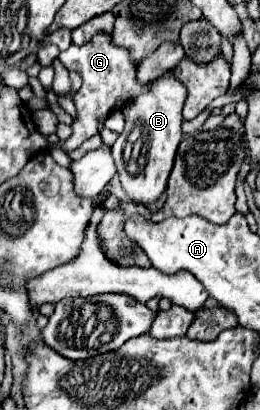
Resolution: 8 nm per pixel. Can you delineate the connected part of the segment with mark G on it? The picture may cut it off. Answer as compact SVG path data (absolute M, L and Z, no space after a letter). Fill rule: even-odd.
M97 32L93 36L91 42L75 46L71 44L65 52L59 54L59 60L65 64L67 70L75 70L83 84L77 92L77 96L73 96L75 106L77 106L77 118L71 124L73 134L67 140L59 140L57 144L49 144L49 148L61 148L65 152L71 152L75 148L79 148L87 138L95 136L99 130L97 126L115 110L123 110L125 106L129 106L141 92L149 90L149 86L153 82L139 82L137 80L137 64L131 60L131 52L125 46L117 46L111 38L111 34L107 36L105 32Z

